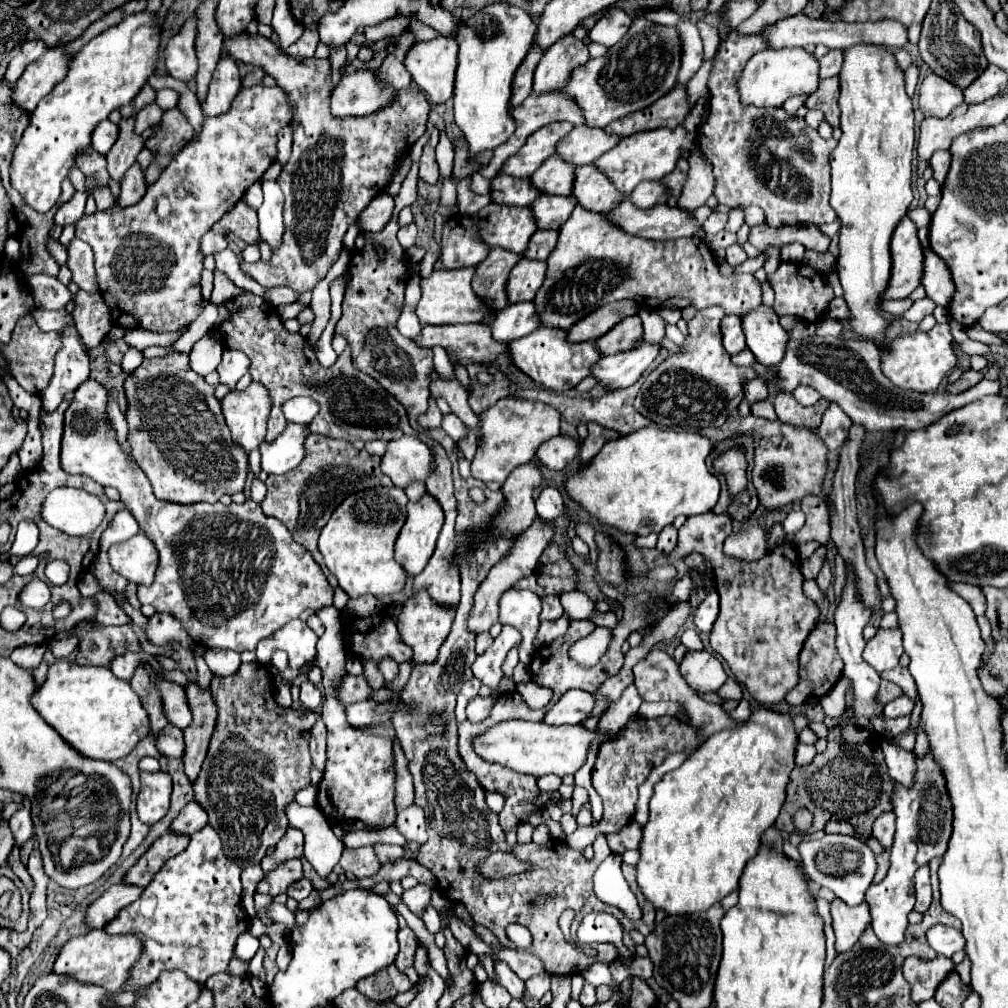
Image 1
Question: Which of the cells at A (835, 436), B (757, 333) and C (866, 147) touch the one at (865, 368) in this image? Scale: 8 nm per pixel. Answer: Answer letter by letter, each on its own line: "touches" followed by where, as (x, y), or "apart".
A: touches (842, 409)
B: touches (777, 362)
C: touches (869, 340)

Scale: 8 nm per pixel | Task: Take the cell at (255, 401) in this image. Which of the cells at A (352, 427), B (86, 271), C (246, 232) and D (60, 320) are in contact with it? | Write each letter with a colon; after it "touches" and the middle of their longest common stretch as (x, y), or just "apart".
A: touches (270, 404)
B: apart
C: apart
D: apart

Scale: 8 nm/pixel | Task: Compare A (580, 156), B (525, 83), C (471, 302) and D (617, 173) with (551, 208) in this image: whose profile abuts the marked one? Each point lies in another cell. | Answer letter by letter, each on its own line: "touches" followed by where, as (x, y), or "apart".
A: apart
B: apart
C: apart
D: apart

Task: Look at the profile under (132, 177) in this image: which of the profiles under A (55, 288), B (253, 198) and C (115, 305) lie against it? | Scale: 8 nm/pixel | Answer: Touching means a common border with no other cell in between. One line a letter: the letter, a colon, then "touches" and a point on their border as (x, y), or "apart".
A: apart
B: apart
C: touches (134, 203)

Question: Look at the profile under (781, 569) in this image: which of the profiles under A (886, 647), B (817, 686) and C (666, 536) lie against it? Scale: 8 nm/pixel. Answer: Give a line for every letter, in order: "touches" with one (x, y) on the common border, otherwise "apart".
A: apart
B: touches (798, 662)
C: touches (677, 543)

